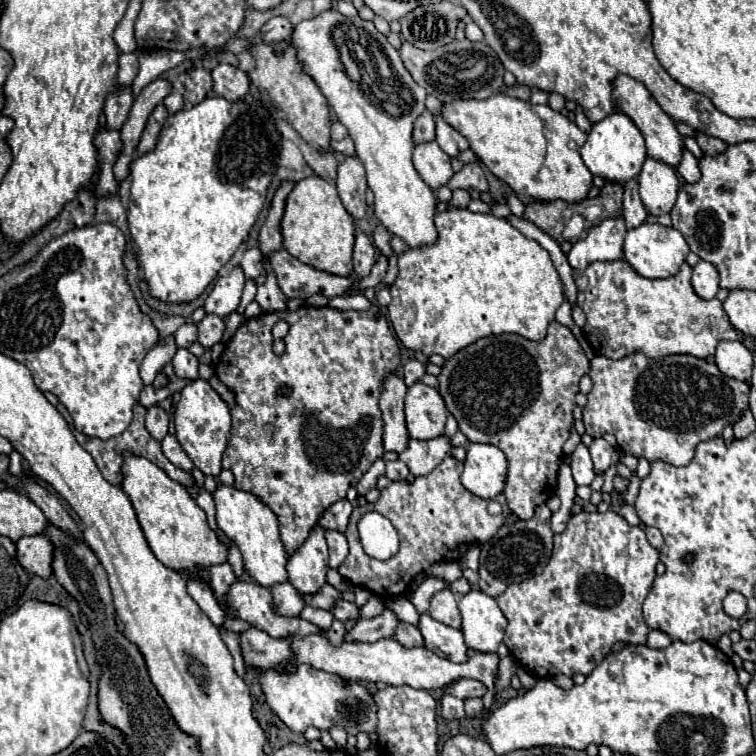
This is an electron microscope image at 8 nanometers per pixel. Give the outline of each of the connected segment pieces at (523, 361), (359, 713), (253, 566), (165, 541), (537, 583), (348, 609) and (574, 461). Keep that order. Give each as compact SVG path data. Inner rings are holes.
M551 322L547 336L539 342L519 334L499 334L481 338L441 366L439 394L447 410L459 424L469 442L485 442L499 446L507 460L505 496L509 510L527 520L535 508L557 490L557 470L563 462L563 444L573 426L575 396L579 378L587 374L589 360L571 328ZM497 354L497 356L479 356ZM511 354L511 356L499 356Z
M299 666L295 674L275 674L273 670L267 670L261 674L261 688L267 696L267 704L271 710L293 730L293 732L305 732L309 726L315 726L317 730L331 730L335 726L341 726L347 730L347 734L367 734L371 742L377 742L377 706L371 696L371 692L359 684L359 682L345 682L337 674L329 674L323 670L315 670L313 666Z
M233 486L217 488L213 500L217 508L217 524L227 534L227 538L239 548L243 556L245 572L259 586L265 588L287 582L287 570L285 570L287 556L285 556L283 542L279 538L279 522L275 514L271 514L271 510L267 510L267 506L263 506L263 502L259 502L259 498L255 498L253 494L243 494Z
M123 452L121 476L123 476L121 488L129 496L137 512L137 520L141 524L145 540L159 562L163 562L171 570L181 568L191 570L191 566L209 568L215 562L227 560L227 548L219 542L217 534L207 526L205 512L187 494L185 486L171 480L157 464L131 452Z
M611 510L605 514L581 512L573 516L567 522L567 528L561 534L555 534L553 556L545 570L535 578L511 584L495 598L509 622L503 642L521 666L535 670L541 678L553 678L555 674L587 676L603 662L613 644L645 644L649 626L643 620L641 606L657 576L655 566L659 562L659 552L647 542L645 532L638 525L631 526L623 516Z
M339 600L335 604L335 610L331 610L333 616L341 622L345 620L357 620L359 618L359 606L355 602L345 602L345 600Z
M579 444L577 450L571 454L571 470L573 470L573 480L577 486L583 486L583 484L589 486L593 482L595 472L591 470L591 456L587 446Z

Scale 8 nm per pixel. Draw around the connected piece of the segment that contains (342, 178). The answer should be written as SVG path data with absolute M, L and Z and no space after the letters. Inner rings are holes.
M345 158L345 162L339 164L337 190L339 190L339 198L345 210L355 220L363 218L367 212L367 204L365 204L367 180L363 174L363 164L357 158Z

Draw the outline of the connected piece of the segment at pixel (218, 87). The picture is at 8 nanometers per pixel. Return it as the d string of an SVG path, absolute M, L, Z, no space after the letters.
M217 64L211 70L211 78L213 78L213 92L231 102L245 98L245 94L249 92L249 78L237 66Z

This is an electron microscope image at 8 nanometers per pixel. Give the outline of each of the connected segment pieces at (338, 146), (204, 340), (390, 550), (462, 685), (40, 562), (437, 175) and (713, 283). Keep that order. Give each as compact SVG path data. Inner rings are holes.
M347 136L340 142L332 140L330 148L333 152L341 152L345 156L355 157L356 155L354 143L350 136Z
M207 314L199 324L199 342L203 348L211 348L213 344L221 342L223 332L225 332L225 322L223 318L215 316L215 314Z
M367 512L359 522L363 550L377 560L389 560L399 550L399 538L393 524L379 512Z
M461 678L461 680L457 680L449 690L445 690L445 692L449 692L449 694L455 694L457 698L461 698L461 700L465 700L465 698L483 698L483 694L487 692L487 688L485 688L485 684L483 682L479 682L479 680L467 680L467 678Z
M43 534L23 536L15 542L17 560L29 572L41 578L51 576L51 542L43 538Z
M437 142L417 144L413 152L413 164L423 182L433 190L445 186L453 176L451 158L437 146Z
M701 260L695 268L693 268L693 288L697 292L697 296L701 298L715 298L717 290L719 290L719 272L711 262Z

